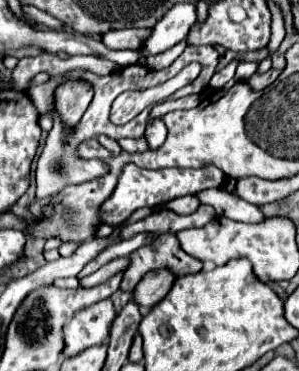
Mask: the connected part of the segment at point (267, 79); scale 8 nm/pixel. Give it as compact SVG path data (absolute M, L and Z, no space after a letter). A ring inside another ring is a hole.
M269 69L267 73L263 73L263 75L253 75L253 77L249 77L247 79L247 83L251 85L251 89L255 89L255 91L261 91L261 89L265 89L265 87L269 87L277 77L281 75L281 71L279 69Z

